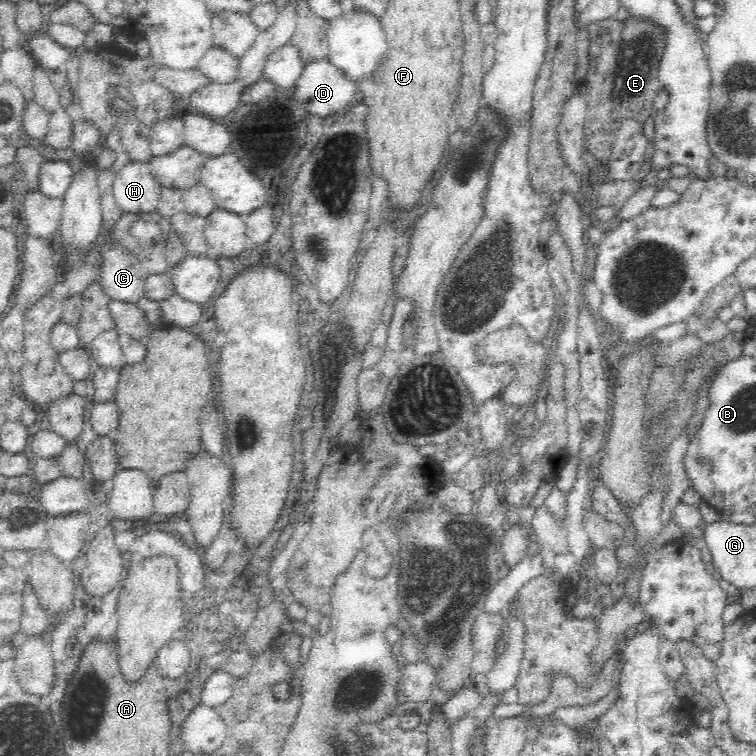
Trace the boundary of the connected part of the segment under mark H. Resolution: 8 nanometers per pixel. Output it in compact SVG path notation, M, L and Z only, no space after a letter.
M124 161L122 167L113 172L112 197L123 214L147 214L155 211L161 187L150 175L148 163Z

